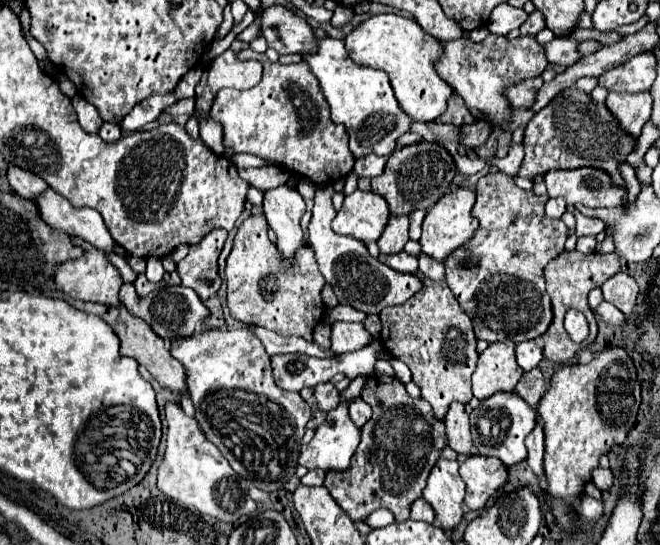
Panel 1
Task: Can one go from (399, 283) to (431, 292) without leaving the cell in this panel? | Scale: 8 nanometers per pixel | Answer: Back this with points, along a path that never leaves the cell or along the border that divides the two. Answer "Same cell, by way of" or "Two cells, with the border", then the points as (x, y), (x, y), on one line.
Two cells, with the border (379, 314), (386, 307), (402, 305), (410, 297), (413, 297), (414, 293), (422, 290), (422, 282), (412, 274)

